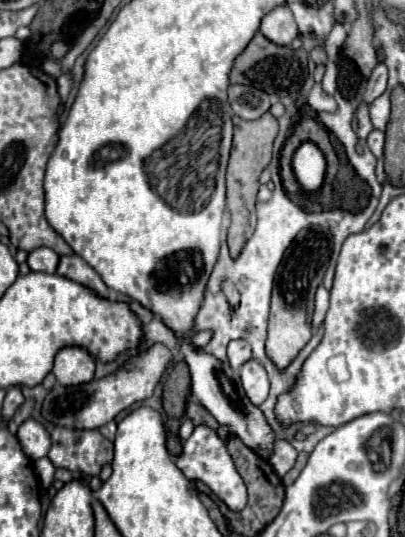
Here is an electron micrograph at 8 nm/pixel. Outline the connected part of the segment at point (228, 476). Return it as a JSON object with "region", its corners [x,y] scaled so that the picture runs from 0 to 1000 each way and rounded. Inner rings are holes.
{"region":[[[489,791],[479,799],[479,806],[459,821],[449,847],[435,855],[435,866],[464,892],[504,896],[523,911],[523,918],[573,952],[588,952],[607,940],[607,933],[593,933],[593,907],[583,907],[583,873],[568,870],[568,847],[558,840],[558,829],[548,829],[548,818],[514,791]]]}

